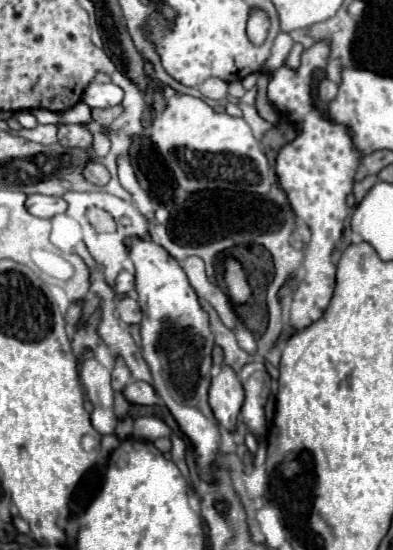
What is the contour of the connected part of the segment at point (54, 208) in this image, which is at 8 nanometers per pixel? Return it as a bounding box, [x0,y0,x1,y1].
[26,195,68,219]

